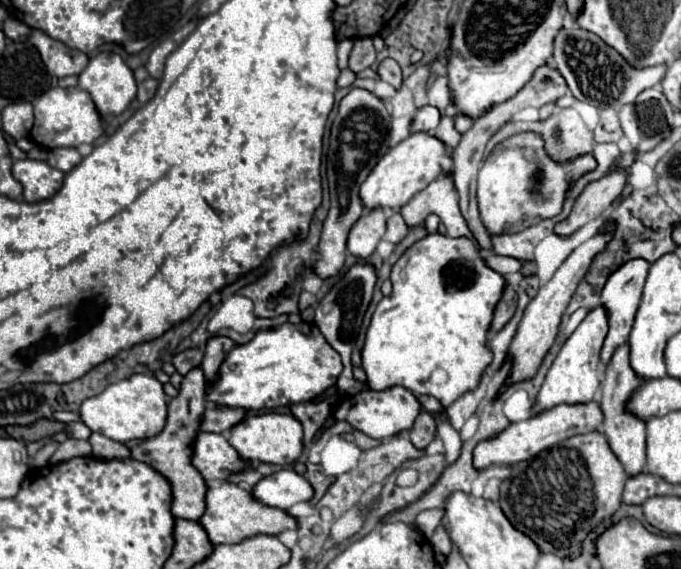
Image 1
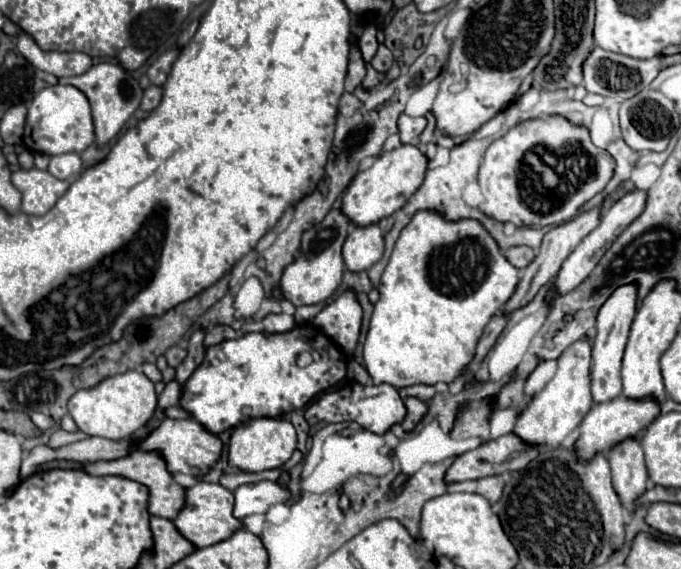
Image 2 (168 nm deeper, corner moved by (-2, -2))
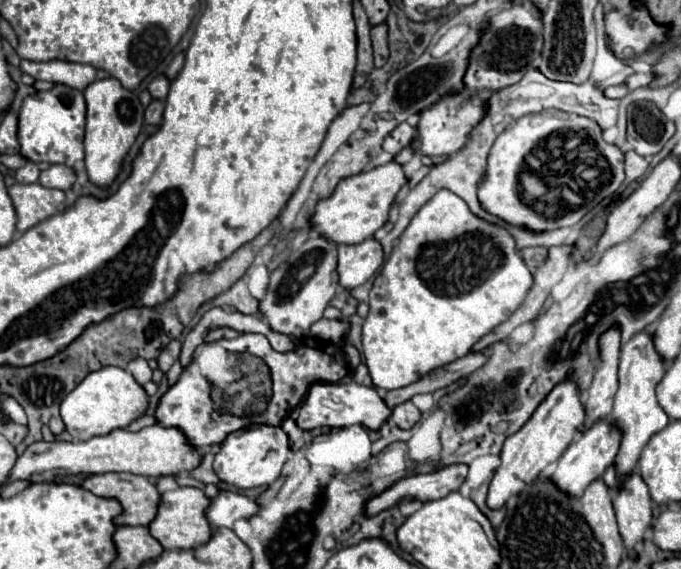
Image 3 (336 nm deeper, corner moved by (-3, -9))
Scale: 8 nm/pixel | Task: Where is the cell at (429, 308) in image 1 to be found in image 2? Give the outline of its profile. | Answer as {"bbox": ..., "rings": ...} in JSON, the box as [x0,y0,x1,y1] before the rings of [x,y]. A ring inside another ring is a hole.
{"bbox":[363,210,518,388],"rings":[[[418,210],[412,216],[412,220],[408,222],[408,226],[400,232],[400,238],[398,238],[398,242],[394,246],[394,252],[392,252],[390,260],[388,260],[388,266],[382,272],[380,286],[378,286],[380,300],[374,304],[374,312],[372,312],[372,318],[370,318],[368,336],[366,336],[366,342],[363,345],[364,364],[366,364],[366,370],[372,376],[374,384],[386,382],[386,384],[392,384],[394,388],[404,388],[404,386],[414,386],[414,384],[438,384],[438,382],[450,384],[450,382],[454,382],[458,376],[462,376],[464,368],[472,360],[474,350],[476,350],[476,342],[482,336],[484,326],[490,322],[490,318],[496,312],[502,310],[502,306],[514,294],[516,286],[518,286],[518,268],[514,268],[502,256],[496,240],[486,232],[486,228],[478,220],[454,220],[454,222],[448,222],[448,220],[430,220],[430,210]]]}

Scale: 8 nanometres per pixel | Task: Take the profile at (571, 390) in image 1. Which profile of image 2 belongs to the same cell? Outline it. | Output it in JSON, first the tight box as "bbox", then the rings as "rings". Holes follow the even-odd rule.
{"bbox":[514,338,592,448],"rings":[[[588,338],[574,342],[566,352],[558,358],[558,370],[554,378],[540,390],[534,400],[526,406],[526,410],[518,416],[514,434],[526,442],[528,446],[548,446],[558,448],[562,440],[578,428],[582,418],[592,408],[592,396],[590,396],[590,344]]]}

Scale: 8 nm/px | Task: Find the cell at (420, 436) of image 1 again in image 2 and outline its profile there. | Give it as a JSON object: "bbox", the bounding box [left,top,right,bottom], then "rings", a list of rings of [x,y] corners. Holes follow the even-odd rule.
{"bbox":[402,398,428,432],"rings":[[[406,398],[404,406],[406,406],[406,418],[402,420],[402,428],[404,428],[404,432],[412,432],[416,428],[416,424],[424,418],[428,408],[418,398]]]}

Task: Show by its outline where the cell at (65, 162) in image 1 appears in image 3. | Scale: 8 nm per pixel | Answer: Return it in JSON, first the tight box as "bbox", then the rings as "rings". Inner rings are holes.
{"bbox":[39,165,75,191],"rings":[[[51,165],[47,171],[41,171],[39,175],[39,183],[43,187],[55,187],[61,191],[67,191],[75,183],[75,179],[75,171],[67,165]]]}

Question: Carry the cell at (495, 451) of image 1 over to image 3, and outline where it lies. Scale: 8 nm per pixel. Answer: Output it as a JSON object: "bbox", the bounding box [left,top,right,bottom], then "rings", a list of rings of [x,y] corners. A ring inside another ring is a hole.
{"bbox":[367,465,469,515],"rings":[[[447,465],[427,475],[415,475],[415,477],[401,479],[393,487],[389,487],[387,491],[383,491],[381,495],[373,497],[367,503],[367,515],[377,515],[379,511],[397,505],[407,495],[419,501],[441,499],[443,495],[459,491],[463,481],[467,479],[467,471],[469,471],[467,465]]]}

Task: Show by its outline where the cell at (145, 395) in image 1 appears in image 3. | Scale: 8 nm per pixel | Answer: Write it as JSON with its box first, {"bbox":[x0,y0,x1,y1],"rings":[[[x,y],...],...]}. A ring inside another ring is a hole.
{"bbox":[61,367,149,441],"rings":[[[105,367],[95,371],[79,383],[61,403],[61,417],[67,433],[75,441],[87,441],[91,437],[107,435],[115,429],[129,427],[135,419],[139,419],[149,407],[149,397],[145,389],[133,379],[133,375],[119,367]]]}

